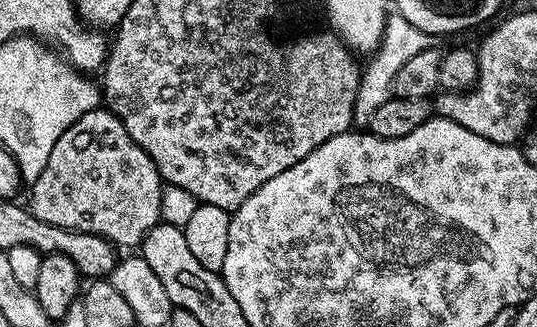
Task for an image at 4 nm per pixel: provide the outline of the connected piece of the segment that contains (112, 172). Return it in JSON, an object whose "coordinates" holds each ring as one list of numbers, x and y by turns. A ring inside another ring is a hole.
{"coordinates":[[99,107,88,111,88,115,84,115,76,123,72,123,72,127,68,127,68,131,64,131,64,135,60,135,60,139,56,139,56,147,52,147,52,155,48,155,48,164,44,166,44,171,40,171,40,179,32,182,31,189,34,190,30,193,28,208,30,212,36,215,36,219,47,221,50,225,62,225,65,229,82,227,87,224,85,221,94,221,94,225,92,225,93,232,101,233,102,236,113,239,119,246,134,245,134,247,138,247,141,246,144,238,162,221,163,188,164,182,161,175,158,174,156,163,152,163,149,155,134,142,132,135,128,135,124,123,117,115,111,113,110,110,105,107]]}

